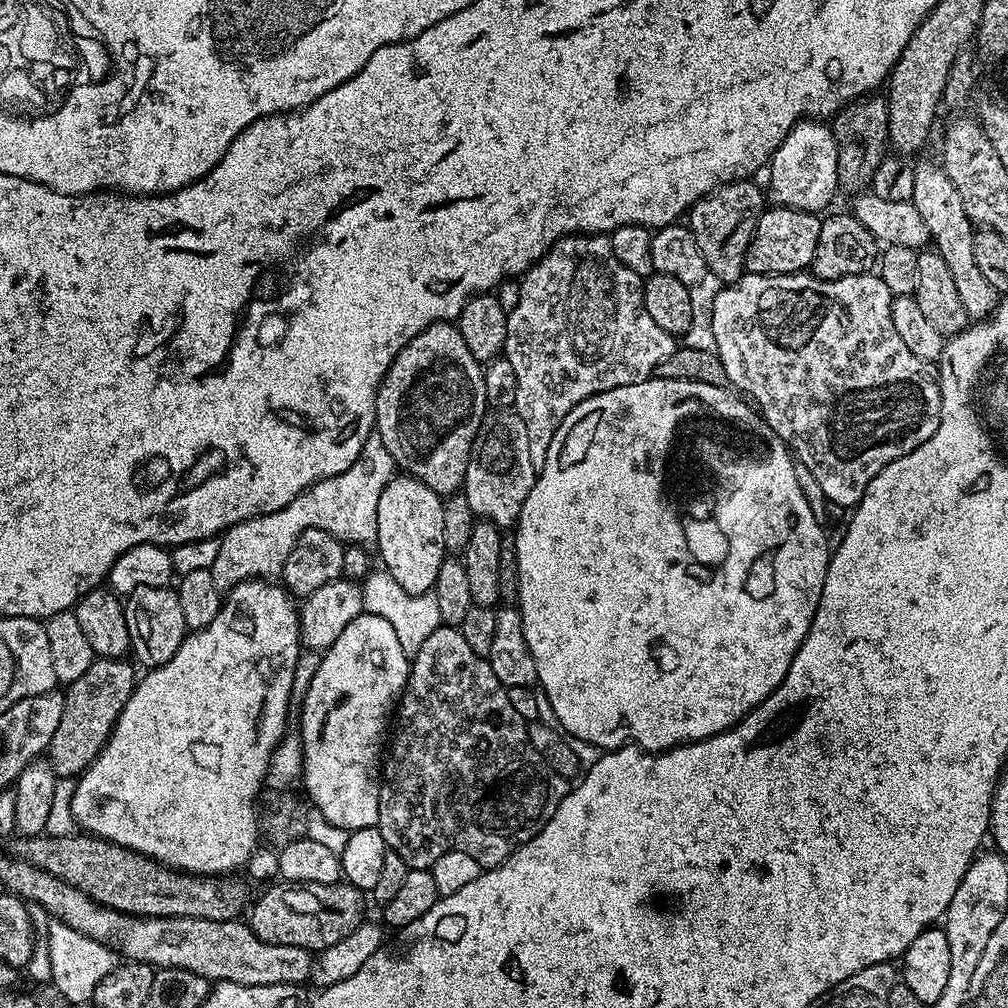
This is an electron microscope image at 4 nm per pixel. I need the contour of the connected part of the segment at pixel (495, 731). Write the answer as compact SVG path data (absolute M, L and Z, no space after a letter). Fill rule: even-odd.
M441 626L436 628L434 634L430 634L430 638L426 638L426 642L422 642L422 646L411 657L408 684L404 687L404 695L398 701L398 720L399 716L401 728L397 730L393 740L391 737L390 747L387 749L386 759L382 764L378 827L388 849L396 852L398 858L402 858L402 862L408 864L409 869L431 869L433 862L442 858L442 854L454 850L462 850L466 854L470 854L470 858L474 858L482 866L498 865L511 852L518 850L526 842L530 842L530 838L534 838L534 834L538 834L542 830L542 826L546 826L546 822L550 822L554 810L558 810L562 798L570 790L569 781L564 780L562 774L550 771L544 765L544 759L540 757L538 750L534 750L534 746L530 746L528 724L520 717L518 710L514 710L514 705L511 704L508 697L508 689L495 677L488 660L470 648L470 644L464 639L459 627Z

